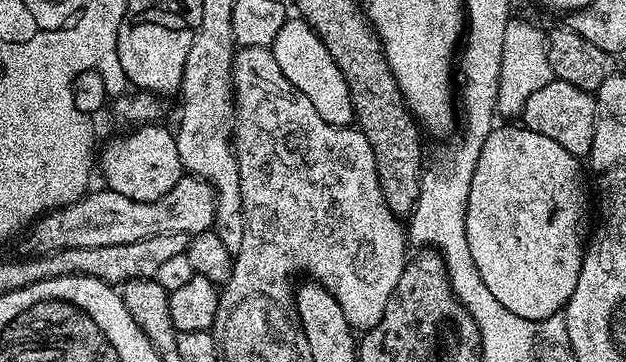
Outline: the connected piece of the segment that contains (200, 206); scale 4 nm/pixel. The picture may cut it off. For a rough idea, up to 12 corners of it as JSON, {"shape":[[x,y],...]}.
{"shape":[[184,174],[164,198],[109,190],[38,217],[29,251],[211,231],[214,187]]}

